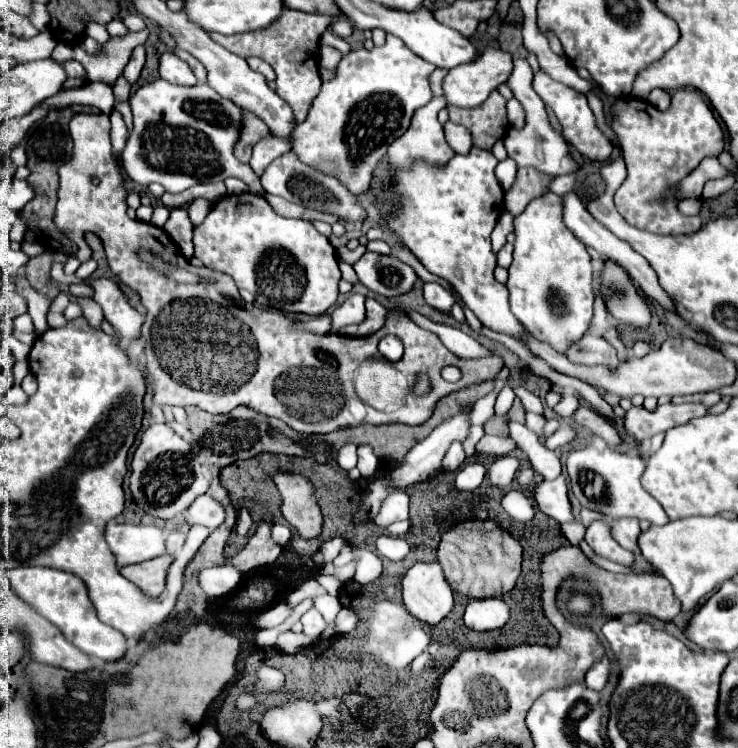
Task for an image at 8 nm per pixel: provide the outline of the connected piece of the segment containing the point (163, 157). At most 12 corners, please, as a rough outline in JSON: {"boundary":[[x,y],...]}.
{"boundary":[[164,79],[128,101],[122,171],[180,193],[260,177],[232,147],[242,109]]}

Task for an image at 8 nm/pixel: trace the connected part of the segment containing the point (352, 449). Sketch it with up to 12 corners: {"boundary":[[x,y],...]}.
{"boundary":[[346,443],[336,457],[346,471],[356,467],[356,445]]}

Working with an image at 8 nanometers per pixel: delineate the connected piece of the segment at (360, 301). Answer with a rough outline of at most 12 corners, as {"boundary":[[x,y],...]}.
{"boundary":[[350,295],[332,311],[334,333],[364,321],[364,297]]}

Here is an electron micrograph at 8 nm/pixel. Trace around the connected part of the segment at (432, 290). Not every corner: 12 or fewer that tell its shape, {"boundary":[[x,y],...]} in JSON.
{"boundary":[[424,283],[424,299],[442,313],[454,303],[440,283]]}

